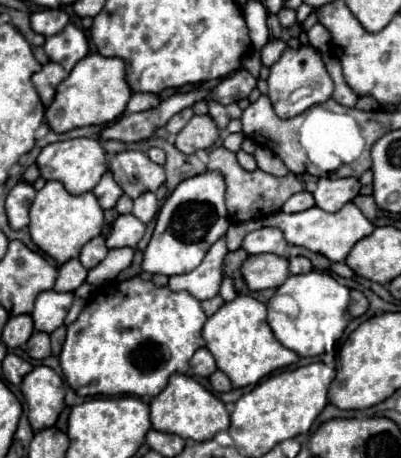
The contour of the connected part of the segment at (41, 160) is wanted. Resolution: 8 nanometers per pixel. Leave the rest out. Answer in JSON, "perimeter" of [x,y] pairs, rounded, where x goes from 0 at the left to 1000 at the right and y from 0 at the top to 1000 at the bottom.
{"perimeter":[[[207,299],[207,303],[127,312],[107,321],[92,343],[92,365],[112,395],[147,395],[177,426],[207,426],[227,417],[267,373],[267,343],[242,303]]]}

